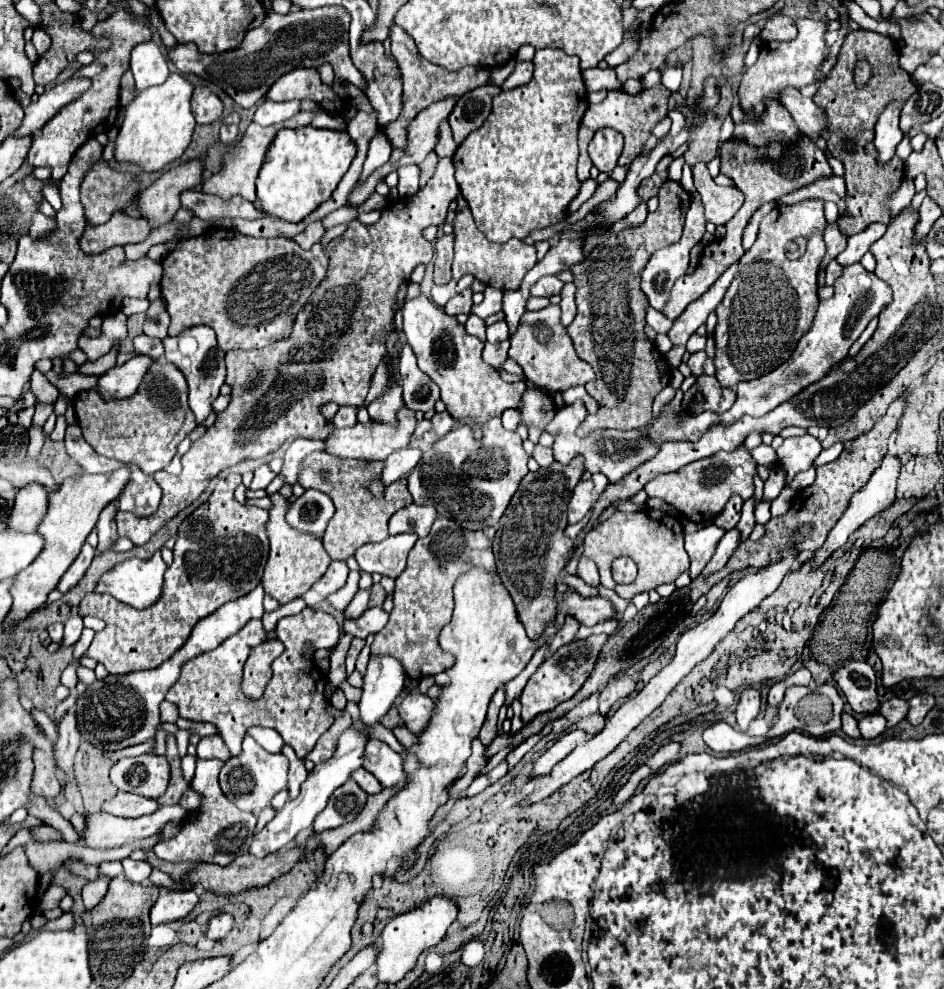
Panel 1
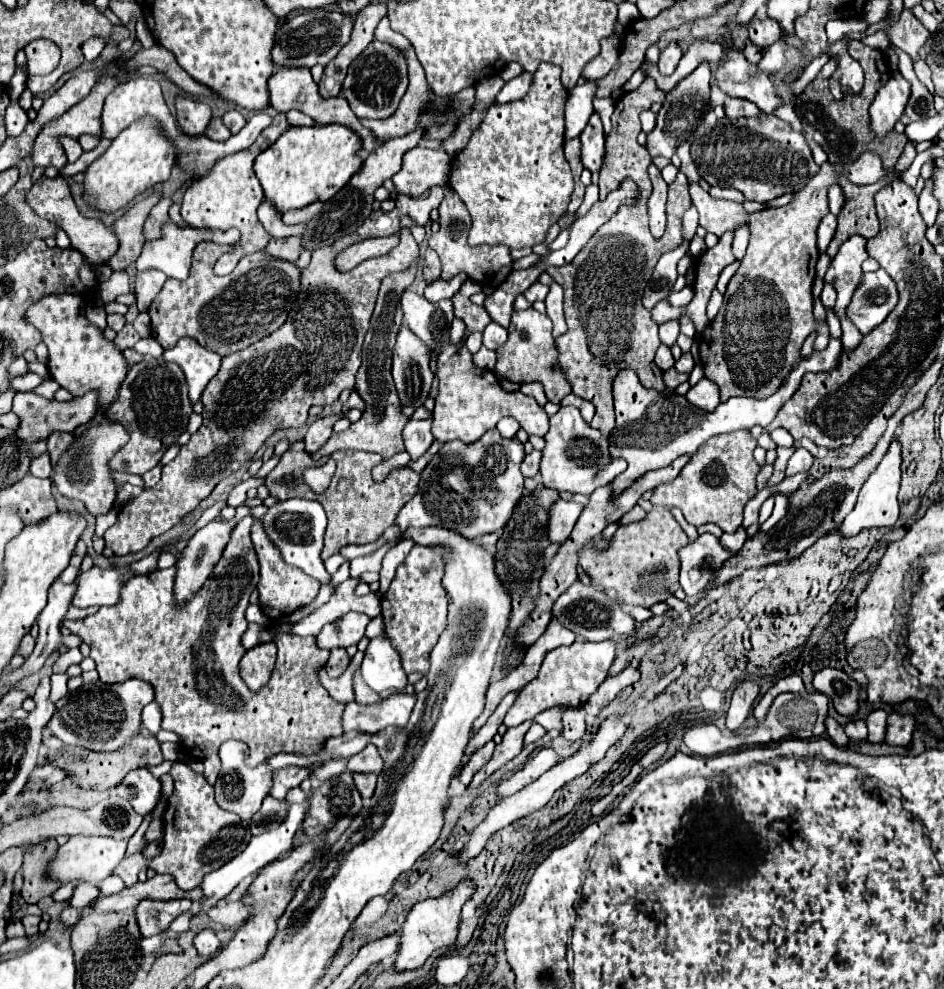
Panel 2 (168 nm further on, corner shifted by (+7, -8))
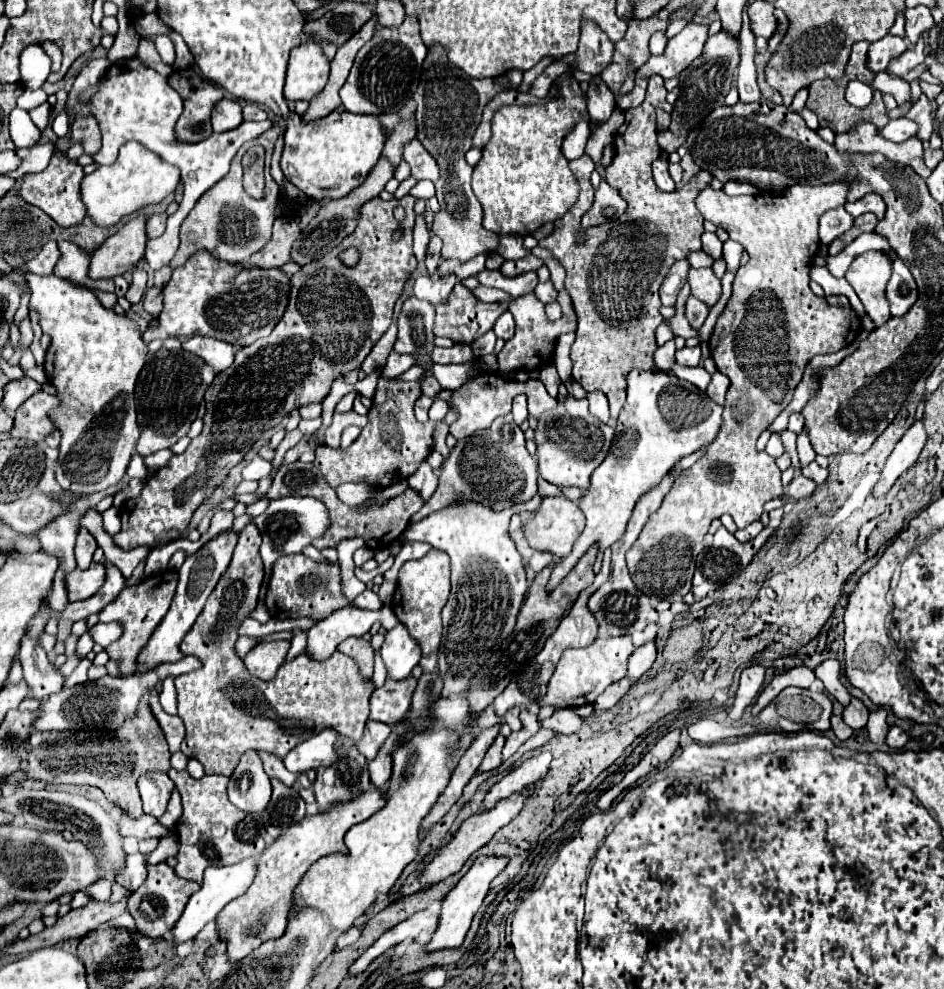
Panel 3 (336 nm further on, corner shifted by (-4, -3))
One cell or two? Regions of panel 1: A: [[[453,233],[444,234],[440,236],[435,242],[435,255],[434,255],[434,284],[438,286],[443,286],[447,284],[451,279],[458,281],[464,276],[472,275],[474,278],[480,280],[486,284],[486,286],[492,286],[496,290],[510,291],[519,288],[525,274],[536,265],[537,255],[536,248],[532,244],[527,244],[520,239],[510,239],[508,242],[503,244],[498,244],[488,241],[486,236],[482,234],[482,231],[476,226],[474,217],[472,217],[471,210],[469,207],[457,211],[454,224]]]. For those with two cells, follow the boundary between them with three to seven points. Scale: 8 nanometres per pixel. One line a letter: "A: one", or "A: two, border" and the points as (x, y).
A: two, border (454, 233), (450, 267), (452, 278)

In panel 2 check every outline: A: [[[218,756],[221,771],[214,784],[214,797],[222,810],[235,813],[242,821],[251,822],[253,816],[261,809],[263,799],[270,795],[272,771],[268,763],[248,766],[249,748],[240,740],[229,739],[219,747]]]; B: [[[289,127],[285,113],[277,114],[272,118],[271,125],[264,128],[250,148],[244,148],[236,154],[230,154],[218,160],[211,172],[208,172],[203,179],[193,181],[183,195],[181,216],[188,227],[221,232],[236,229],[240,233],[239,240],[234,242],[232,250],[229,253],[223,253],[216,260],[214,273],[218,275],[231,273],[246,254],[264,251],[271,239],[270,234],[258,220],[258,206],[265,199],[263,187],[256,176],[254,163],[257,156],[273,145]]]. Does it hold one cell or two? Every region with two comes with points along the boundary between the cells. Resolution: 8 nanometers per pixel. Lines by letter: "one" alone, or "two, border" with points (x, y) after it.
A: one
B: one

